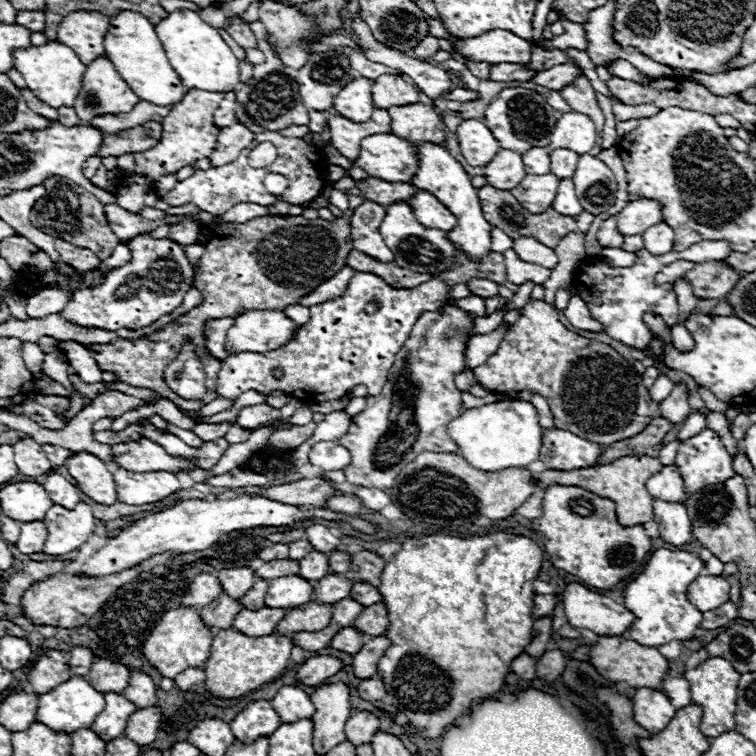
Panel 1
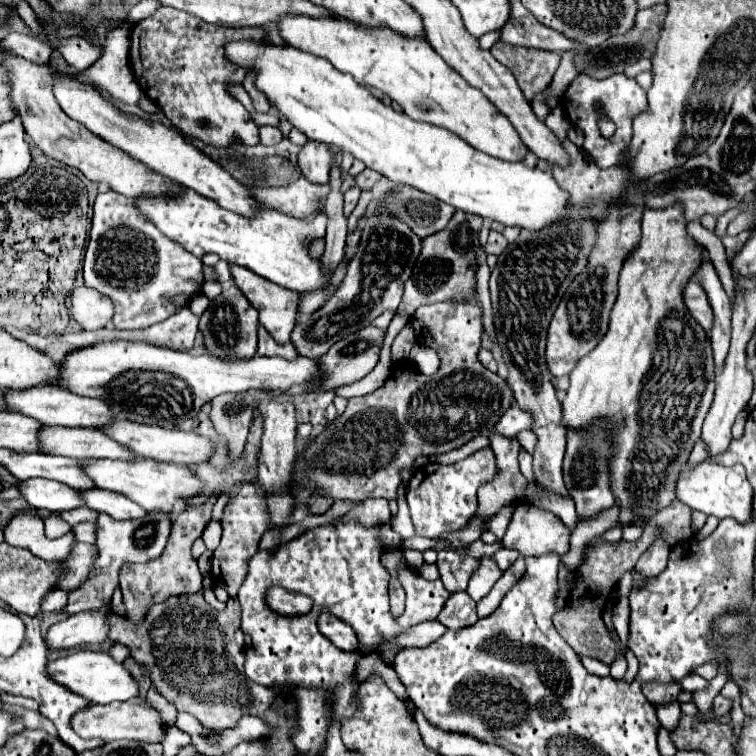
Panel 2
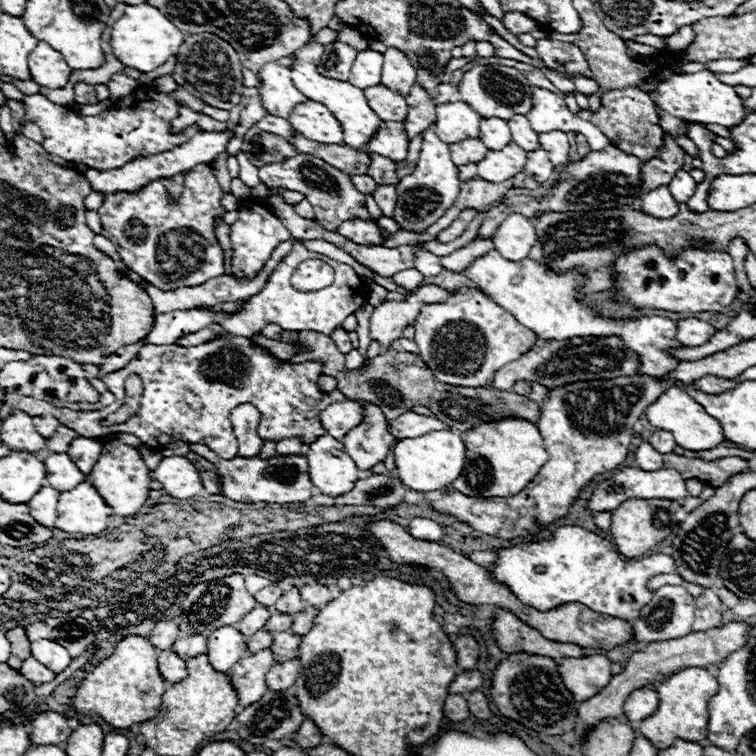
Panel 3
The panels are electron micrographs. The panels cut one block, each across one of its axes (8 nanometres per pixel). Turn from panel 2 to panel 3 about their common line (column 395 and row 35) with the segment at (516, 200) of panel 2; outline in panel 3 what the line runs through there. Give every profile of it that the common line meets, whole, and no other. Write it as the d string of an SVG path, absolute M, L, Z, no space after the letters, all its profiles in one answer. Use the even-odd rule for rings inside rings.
M136 4L128 6L124 16L118 18L110 32L110 48L112 54L130 68L136 68L140 72L152 72L158 66L162 66L168 56L178 54L178 48L182 44L182 32L154 6L150 4Z

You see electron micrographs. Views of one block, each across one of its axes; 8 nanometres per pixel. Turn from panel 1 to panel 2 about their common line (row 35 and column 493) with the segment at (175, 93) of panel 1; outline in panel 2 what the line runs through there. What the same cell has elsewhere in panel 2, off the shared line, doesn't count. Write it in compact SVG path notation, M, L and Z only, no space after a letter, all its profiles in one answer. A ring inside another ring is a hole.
M280 16L278 32L284 42L294 48L322 56L340 72L352 74L358 84L384 92L398 102L412 120L446 128L480 152L500 160L520 162L526 156L528 148L508 118L498 112L486 96L462 80L424 38L396 36L396 32L388 32L388 28L368 28L336 16Z

